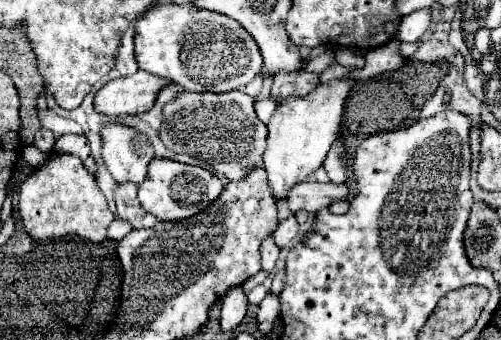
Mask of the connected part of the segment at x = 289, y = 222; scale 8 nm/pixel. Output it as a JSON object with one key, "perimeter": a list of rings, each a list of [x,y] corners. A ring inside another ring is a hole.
{"perimeter":[[[291,215],[289,219],[285,219],[285,221],[281,221],[281,223],[277,225],[273,237],[275,237],[275,243],[277,243],[281,249],[285,249],[285,247],[289,247],[289,245],[297,239],[297,235],[299,235],[299,225],[297,225],[295,217]]]}

